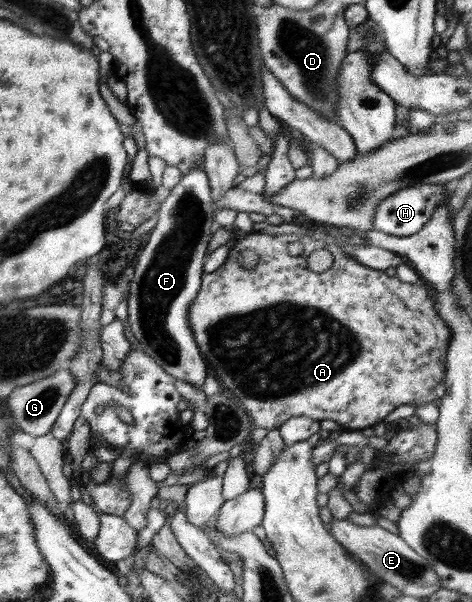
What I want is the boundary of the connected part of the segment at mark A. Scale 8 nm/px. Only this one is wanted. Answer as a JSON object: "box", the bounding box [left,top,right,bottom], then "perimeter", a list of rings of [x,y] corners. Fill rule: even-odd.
{"box":[187,231,452,431],"perimeter":[[[254,231],[238,241],[236,245],[232,244],[228,258],[221,268],[212,273],[203,274],[200,291],[190,304],[187,317],[202,356],[221,381],[223,395],[244,408],[254,427],[266,428],[269,431],[279,429],[284,422],[293,417],[307,417],[320,422],[332,420],[344,430],[363,430],[383,422],[393,410],[396,410],[396,407],[403,404],[418,407],[433,401],[437,402],[439,397],[434,393],[434,388],[444,380],[447,350],[452,342],[452,331],[435,309],[435,298],[432,297],[432,292],[425,283],[400,282],[397,277],[390,278],[384,271],[370,269],[360,264],[332,241],[327,239],[321,241],[294,233],[272,236]],[[291,242],[300,242],[304,246],[304,253],[296,257],[289,255],[287,248]],[[247,248],[253,250],[259,258],[254,268],[242,268],[243,266],[239,263],[241,252]],[[320,248],[328,249],[334,256],[334,261],[330,270],[316,274],[307,268],[307,260],[314,250]]]}

